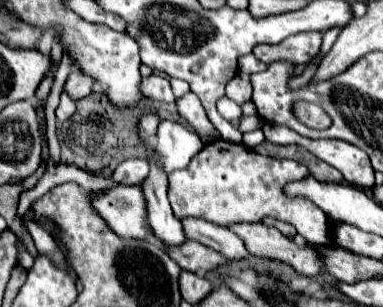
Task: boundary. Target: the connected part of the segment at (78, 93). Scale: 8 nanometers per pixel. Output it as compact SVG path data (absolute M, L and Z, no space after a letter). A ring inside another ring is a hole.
M71 70L71 74L67 76L67 80L63 84L63 92L67 92L73 102L89 96L91 88L93 88L93 80L77 70Z

